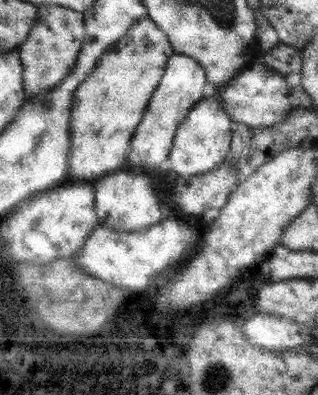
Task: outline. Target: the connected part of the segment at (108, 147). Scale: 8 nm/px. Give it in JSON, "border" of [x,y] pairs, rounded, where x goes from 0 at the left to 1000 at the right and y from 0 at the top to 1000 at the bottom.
{"border":[[[465,43],[431,48],[396,76],[396,84],[362,104],[311,144],[289,180],[264,197],[261,210],[230,230],[217,276],[217,385],[214,441],[242,453],[314,453],[340,435],[396,420],[409,354],[421,324],[447,301],[465,253],[491,225],[522,165],[522,152],[544,137],[528,96]]]}

